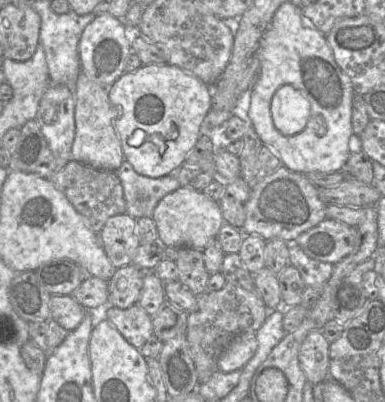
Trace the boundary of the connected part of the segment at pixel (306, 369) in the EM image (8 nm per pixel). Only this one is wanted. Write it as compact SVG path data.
M315 330L309 332L300 346L300 367L312 385L331 379L328 372L329 345L322 330Z

